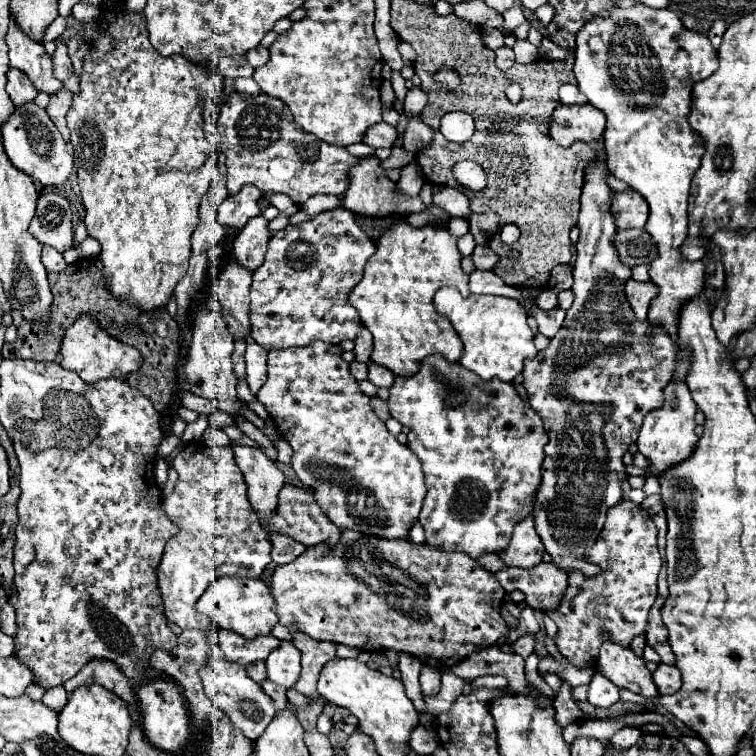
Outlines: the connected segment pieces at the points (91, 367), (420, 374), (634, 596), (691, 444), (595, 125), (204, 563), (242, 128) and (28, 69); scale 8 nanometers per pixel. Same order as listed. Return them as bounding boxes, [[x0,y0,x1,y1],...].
[[61,313,143,383],[387,353,549,559],[549,501,661,667],[637,381,697,475],[551,105,605,147],[159,441,271,633],[215,93,355,203],[7,19,63,95]]

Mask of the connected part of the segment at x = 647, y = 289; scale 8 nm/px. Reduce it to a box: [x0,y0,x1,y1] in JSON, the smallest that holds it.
[625,279,657,321]

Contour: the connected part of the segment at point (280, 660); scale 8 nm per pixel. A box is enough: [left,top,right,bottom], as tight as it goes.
[267,641,301,687]

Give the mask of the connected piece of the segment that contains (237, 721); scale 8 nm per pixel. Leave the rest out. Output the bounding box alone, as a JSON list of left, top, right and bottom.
[201,649,275,741]

